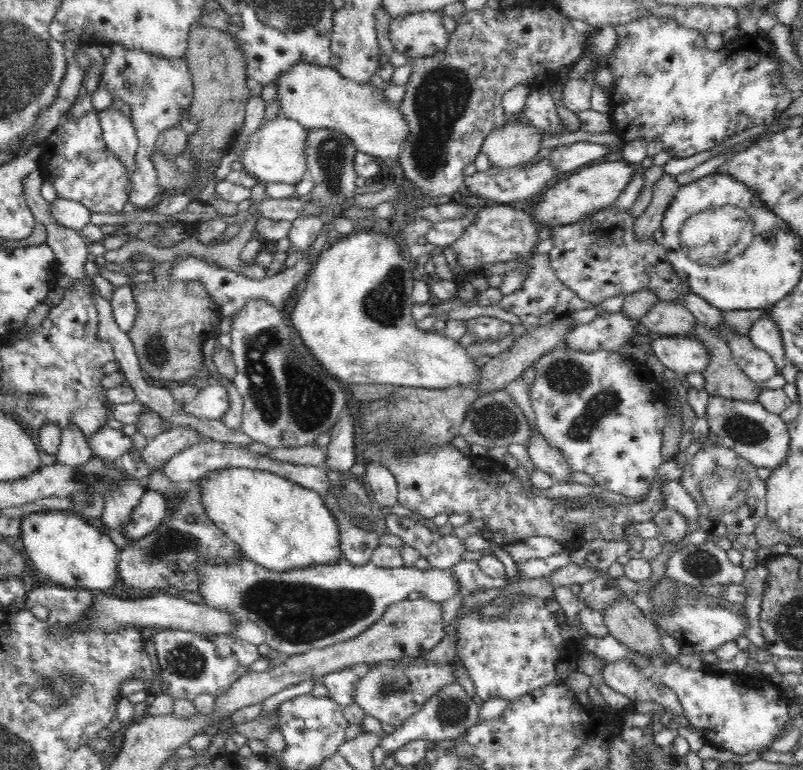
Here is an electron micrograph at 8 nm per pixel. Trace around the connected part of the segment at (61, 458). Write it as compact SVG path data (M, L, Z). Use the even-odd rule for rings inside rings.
M68 425L68 428L62 431L57 463L76 468L86 464L92 457L92 450L85 435L81 434L78 428Z

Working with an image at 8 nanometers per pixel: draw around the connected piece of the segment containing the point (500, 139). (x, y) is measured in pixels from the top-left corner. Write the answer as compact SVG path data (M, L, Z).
M506 123L486 137L481 152L495 167L513 167L530 162L542 150L542 136L544 131L532 123Z

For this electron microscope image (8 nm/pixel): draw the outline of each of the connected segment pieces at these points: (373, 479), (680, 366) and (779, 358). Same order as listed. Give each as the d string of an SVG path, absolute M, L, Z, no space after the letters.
M364 464L366 477L356 479L360 485L368 485L380 507L393 507L398 504L399 489L396 478L384 467Z
M652 335L650 346L665 368L679 375L701 373L711 359L707 348L690 336Z
M768 315L756 320L752 328L748 330L748 338L756 347L765 350L777 366L777 374L782 374L782 368L786 366L786 353L784 352L784 343L780 335L780 327L774 320L774 317Z

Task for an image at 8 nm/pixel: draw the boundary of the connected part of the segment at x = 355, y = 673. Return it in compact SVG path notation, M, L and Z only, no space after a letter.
M362 663L325 675L322 678L324 695L342 708L354 704L356 682L374 666L378 666L378 663Z

